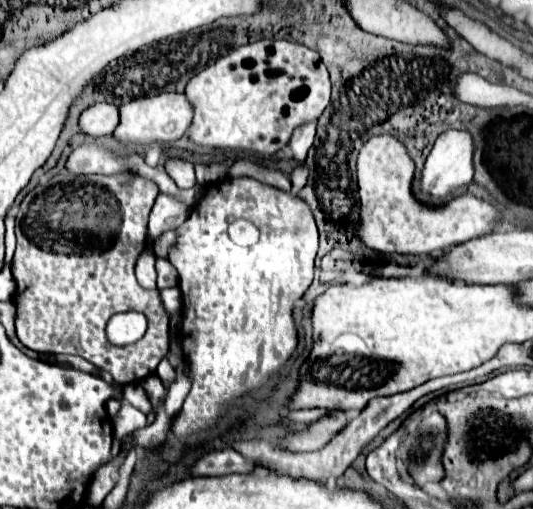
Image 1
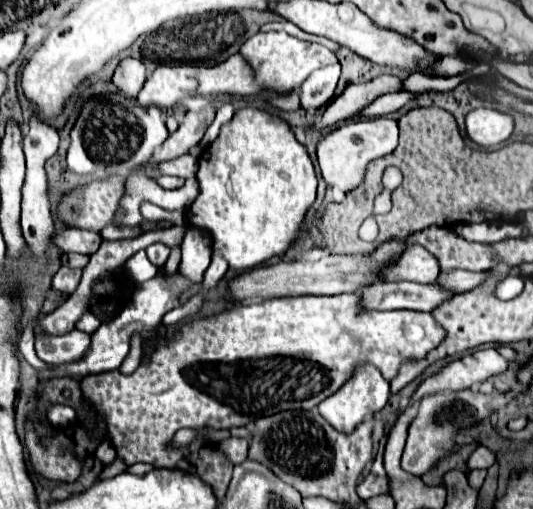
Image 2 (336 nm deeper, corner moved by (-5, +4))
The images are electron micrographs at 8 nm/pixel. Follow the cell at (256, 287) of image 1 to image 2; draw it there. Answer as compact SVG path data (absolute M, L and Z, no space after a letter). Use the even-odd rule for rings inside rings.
M244 107L222 125L220 135L208 145L198 161L200 195L188 209L188 223L212 237L214 253L226 257L232 269L252 269L262 261L284 253L300 233L300 223L316 199L316 171L302 143L296 141L290 125L266 111Z

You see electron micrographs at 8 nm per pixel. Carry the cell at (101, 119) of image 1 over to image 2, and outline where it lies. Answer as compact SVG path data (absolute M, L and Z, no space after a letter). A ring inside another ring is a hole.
M122 59L114 71L114 85L120 93L136 97L146 81L146 67L138 59Z

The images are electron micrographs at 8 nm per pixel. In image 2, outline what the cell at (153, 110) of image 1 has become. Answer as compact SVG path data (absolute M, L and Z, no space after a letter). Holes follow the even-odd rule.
M232 55L226 61L214 65L214 67L196 67L196 65L158 65L156 71L146 79L144 87L138 93L138 103L148 107L148 105L158 105L158 107L172 107L184 97L192 95L218 95L218 93L228 93L234 97L246 97L260 93L262 87L258 85L254 77L252 65L240 55Z

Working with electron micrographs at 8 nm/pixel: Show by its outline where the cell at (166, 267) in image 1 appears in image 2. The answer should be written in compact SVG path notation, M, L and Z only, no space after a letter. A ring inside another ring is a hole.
M152 243L152 245L146 247L146 255L148 255L148 259L150 259L156 267L160 267L160 265L166 263L168 253L170 253L170 247L164 245L164 243Z

